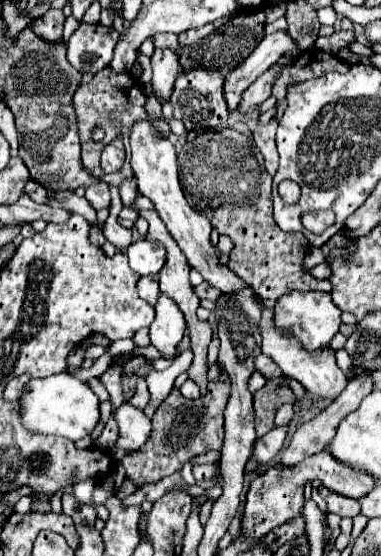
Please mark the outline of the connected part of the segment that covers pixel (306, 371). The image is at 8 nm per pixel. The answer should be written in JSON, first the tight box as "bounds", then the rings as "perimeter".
{"bounds":[259,309,347,397],"perimeter":[[[263,309],[261,311],[261,321],[259,321],[259,331],[261,331],[261,337],[263,337],[263,353],[267,357],[271,357],[285,375],[293,377],[295,381],[299,381],[307,391],[315,393],[315,395],[321,395],[321,397],[337,397],[341,393],[341,389],[345,389],[345,383],[347,383],[347,377],[343,375],[343,371],[337,367],[335,363],[335,353],[333,349],[327,345],[327,347],[321,347],[319,351],[305,351],[305,347],[293,339],[293,335],[285,335],[283,331],[277,331],[275,327],[275,321],[273,321],[273,309]]]}

